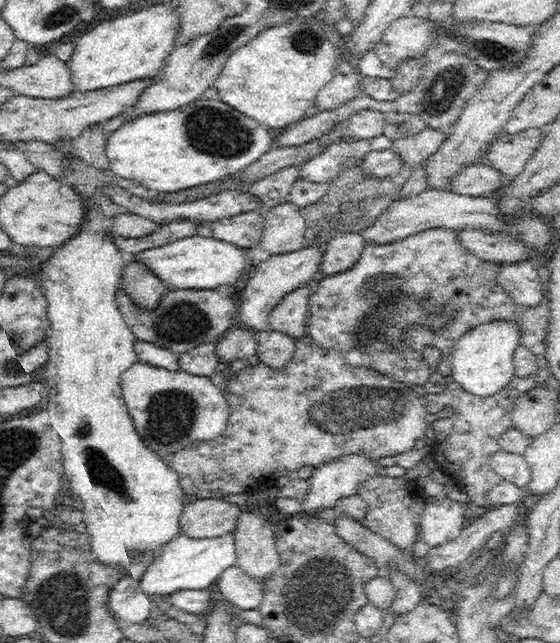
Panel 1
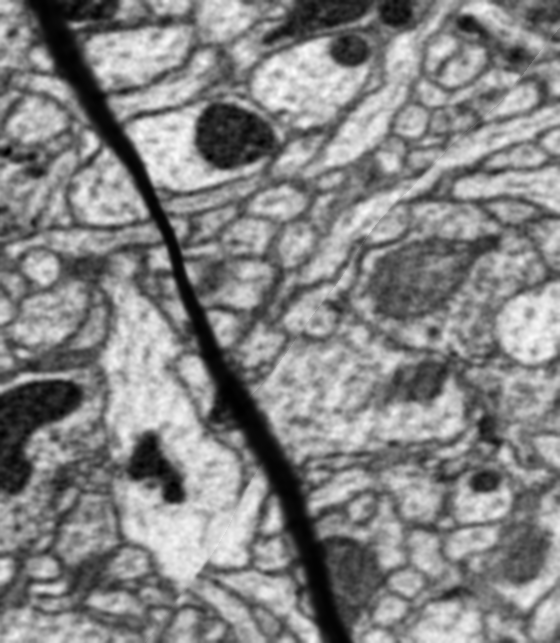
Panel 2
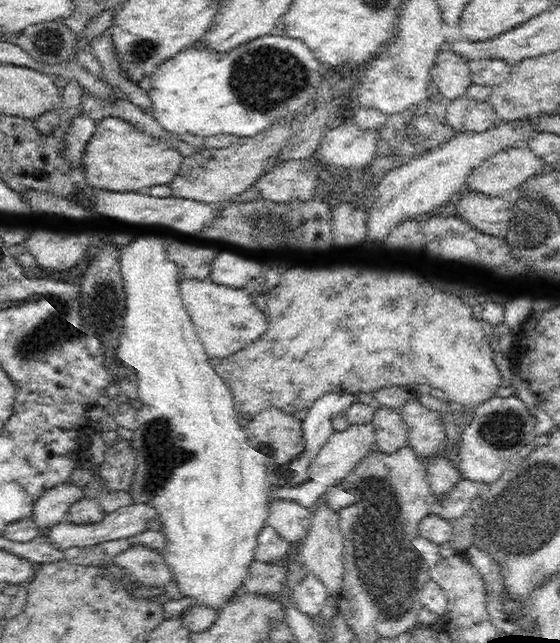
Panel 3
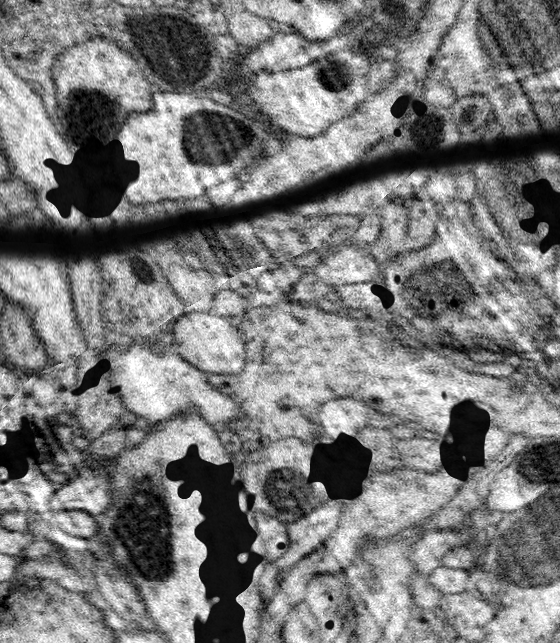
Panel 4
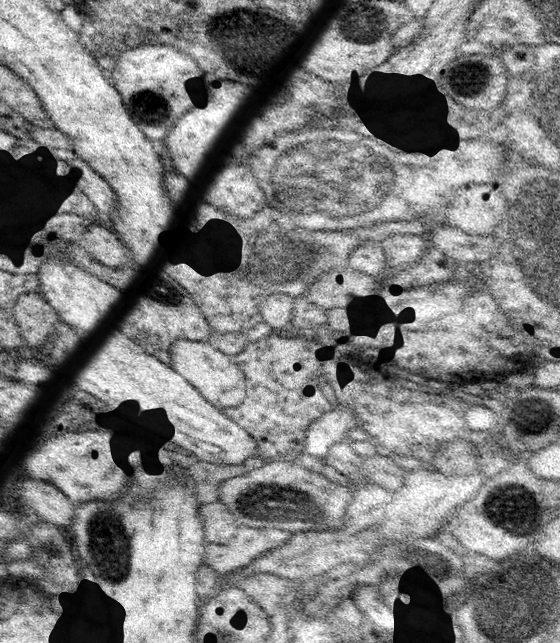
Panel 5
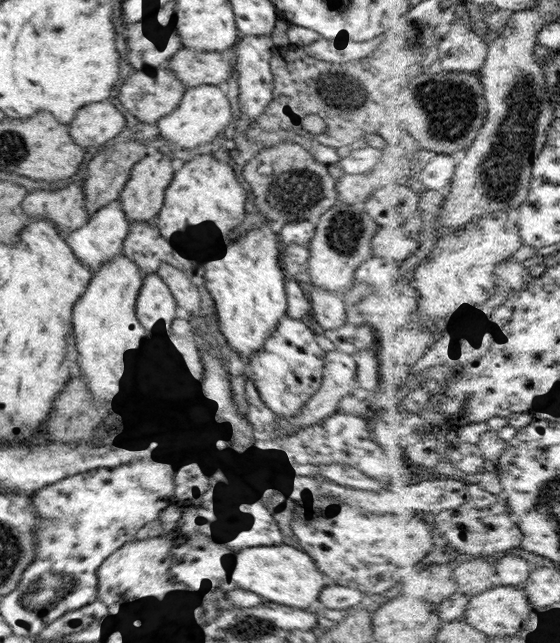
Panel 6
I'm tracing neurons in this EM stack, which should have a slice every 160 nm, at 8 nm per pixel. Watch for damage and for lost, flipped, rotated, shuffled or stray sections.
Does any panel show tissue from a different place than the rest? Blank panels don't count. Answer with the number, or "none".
6

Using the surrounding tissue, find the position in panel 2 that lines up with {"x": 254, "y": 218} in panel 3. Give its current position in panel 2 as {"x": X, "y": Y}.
{"x": 208, "y": 271}

